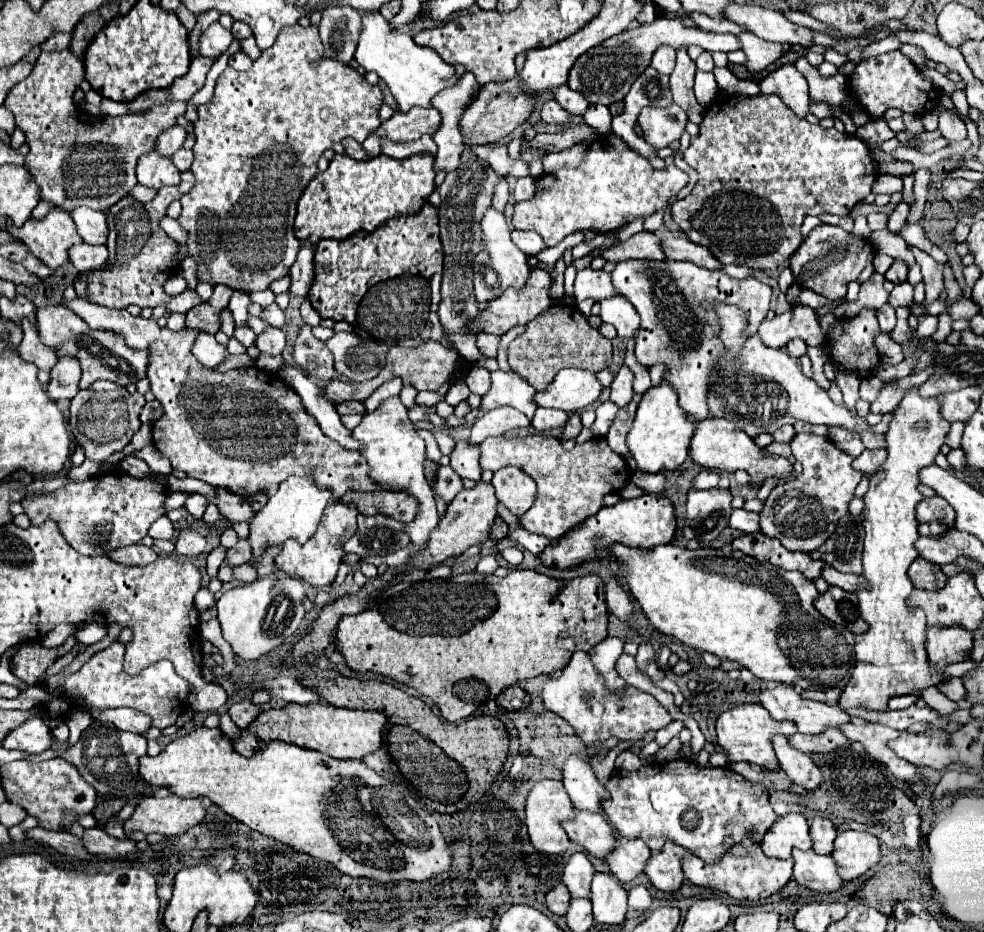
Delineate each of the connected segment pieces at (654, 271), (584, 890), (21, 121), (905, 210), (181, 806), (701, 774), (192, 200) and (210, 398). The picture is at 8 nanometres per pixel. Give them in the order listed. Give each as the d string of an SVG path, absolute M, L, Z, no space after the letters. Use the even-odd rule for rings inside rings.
M621 260L615 262L611 278L617 292L625 296L641 316L635 334L637 362L645 368L665 364L667 370L663 380L677 392L679 406L695 414L697 420L709 418L707 392L711 374L715 372L719 358L727 354L719 336L721 324L715 312L715 302L743 310L747 314L747 328L743 334L753 336L769 312L771 288L757 278L737 280L719 270L707 270L691 262L675 260Z
M573 852L563 868L563 882L569 888L571 896L589 898L589 884L593 876L593 864L585 852Z
M69 50L61 52L41 52L31 74L15 84L7 98L5 108L13 112L17 126L25 132L29 142L29 154L25 156L25 166L41 188L41 198L53 202L57 208L71 212L73 208L87 206L91 210L105 212L123 196L127 196L135 184L135 168L139 156L151 152L157 144L159 134L173 126L177 116L185 112L185 104L157 104L141 114L127 116L89 116L85 110L75 108L73 96L83 80L83 62Z
M899 202L887 220L887 230L899 234L899 230L907 226L907 214L909 214L909 206L905 202Z
M145 796L135 814L123 824L127 832L139 830L143 834L159 832L165 836L183 834L205 818L203 798L179 798L169 796Z
M685 758L649 762L649 766L637 772L615 770L605 786L611 798L603 800L601 808L621 836L637 836L645 840L651 850L661 848L665 840L673 840L705 862L713 862L725 852L725 836L741 840L749 830L759 834L757 840L761 840L777 820L763 786L753 786L733 770L699 768Z
M299 24L293 26L283 26L281 32L277 34L277 40L271 48L263 50L261 56L257 60L253 60L253 66L249 70L235 70L235 68L225 68L225 72L217 78L215 84L215 94L211 98L209 104L201 104L197 108L197 122L193 122L193 134L195 134L195 146L193 146L193 166L191 172L195 176L195 186L181 196L181 204L183 204L183 212L177 218L179 224L189 232L189 254L195 258L197 262L197 272L199 272L199 280L203 282L211 282L211 284L225 284L233 290L241 290L241 292L257 292L257 290L267 290L269 284L277 278L283 278L289 274L289 268L297 256L297 248L301 248L301 240L295 236L295 228L293 228L293 220L295 220L295 208L299 202L299 196L303 194L303 190L307 188L307 184L315 178L317 174L317 160L319 156L331 148L335 142L341 142L343 138L351 136L357 142L363 142L367 136L371 136L381 120L379 120L379 106L383 104L383 94L379 90L379 86L371 86L367 84L367 80L357 74L357 70L337 62L337 60L329 60L323 58L323 46L321 46L321 38L317 28L303 28ZM311 60L317 60L317 68L311 68Z
M85 298L65 300L63 306L73 310L81 320L89 324L93 330L115 332L125 338L125 344L133 350L149 352L147 378L151 382L151 392L163 404L163 416L153 424L153 446L163 452L175 470L185 472L189 478L203 480L211 486L225 488L233 494L249 498L255 492L265 492L271 496L277 492L279 484L291 474L309 474L313 472L315 482L321 488L333 490L333 500L339 500L347 490L373 492L381 490L369 480L369 466L361 460L361 454L355 450L341 448L339 442L331 440L317 428L313 416L309 416L295 392L289 392L277 374L265 374L253 366L253 370L227 370L219 372L203 366L193 354L191 348L201 334L197 328L183 328L173 332L169 328L159 328L155 320L147 320L143 316L131 316L127 310L109 310Z

